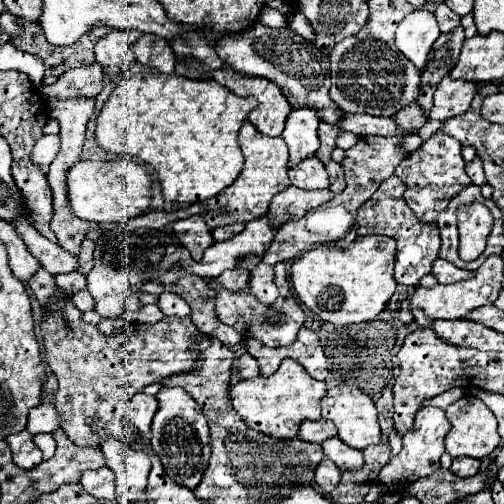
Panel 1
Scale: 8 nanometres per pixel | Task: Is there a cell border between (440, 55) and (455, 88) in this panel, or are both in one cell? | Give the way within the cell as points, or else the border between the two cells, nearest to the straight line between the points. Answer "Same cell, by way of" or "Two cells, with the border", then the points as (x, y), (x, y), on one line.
Two cells, with the border (429, 118), (431, 109), (433, 108), (433, 95), (435, 89), (437, 88), (439, 81), (441, 81), (443, 77), (446, 77), (448, 74), (450, 74)

